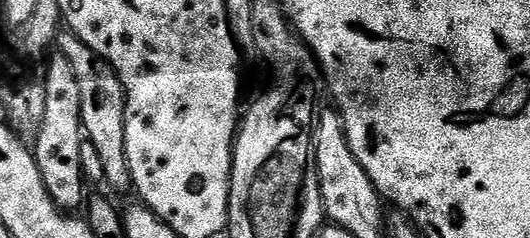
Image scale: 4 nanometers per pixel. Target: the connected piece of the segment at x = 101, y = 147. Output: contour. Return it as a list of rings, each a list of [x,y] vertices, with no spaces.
[[[69,31],[59,32],[56,38],[57,52],[63,53],[72,63],[72,72],[76,75],[76,83],[80,83],[80,115],[82,116],[82,132],[85,140],[94,148],[98,156],[100,172],[105,177],[105,184],[114,189],[130,189],[130,168],[128,155],[124,147],[124,119],[126,118],[126,92],[116,75],[116,71],[88,43],[84,43]]]

